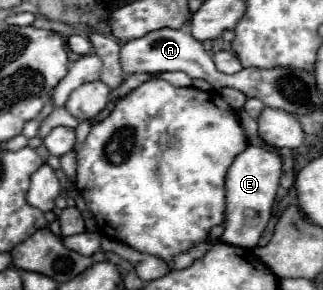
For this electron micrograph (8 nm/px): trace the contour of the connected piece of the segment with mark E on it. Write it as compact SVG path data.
M249 145L239 153L225 177L225 231L221 241L227 245L253 249L259 243L263 229L271 217L271 205L277 195L281 177L281 157L275 151Z

